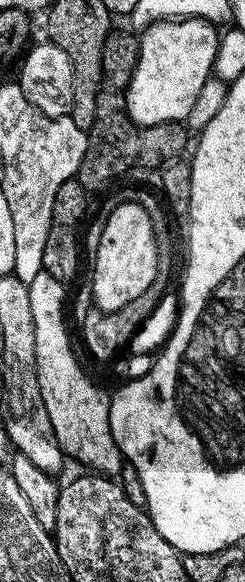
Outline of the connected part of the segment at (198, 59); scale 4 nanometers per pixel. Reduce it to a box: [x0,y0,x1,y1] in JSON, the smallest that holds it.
[126,19,219,129]

